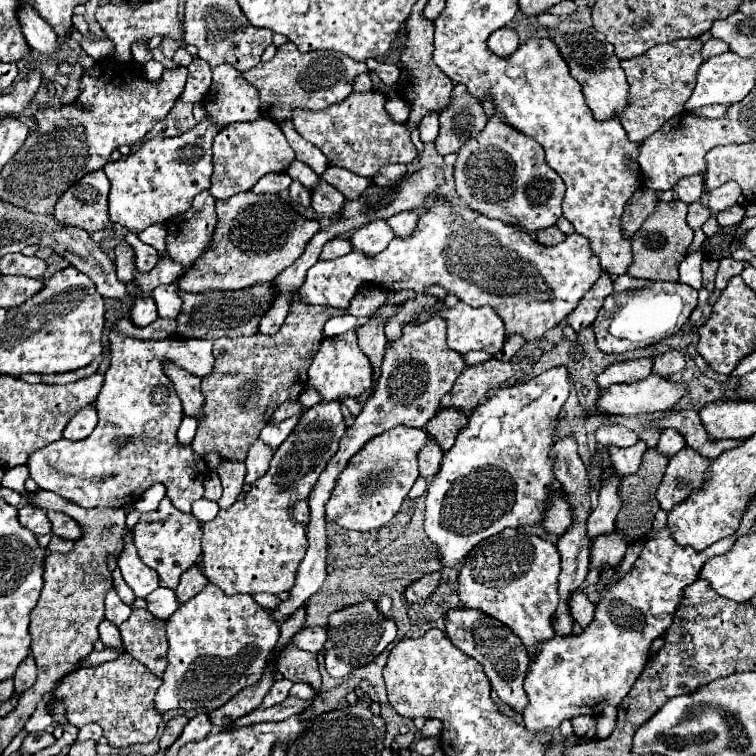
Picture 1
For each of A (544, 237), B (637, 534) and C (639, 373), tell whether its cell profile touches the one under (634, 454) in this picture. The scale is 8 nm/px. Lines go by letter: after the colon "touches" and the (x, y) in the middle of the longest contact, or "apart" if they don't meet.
A: apart
B: touches (639, 466)
C: apart

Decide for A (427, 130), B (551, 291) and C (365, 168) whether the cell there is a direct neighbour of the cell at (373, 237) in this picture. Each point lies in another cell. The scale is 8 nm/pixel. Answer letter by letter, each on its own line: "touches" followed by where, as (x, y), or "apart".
A: apart
B: touches (377, 252)
C: apart

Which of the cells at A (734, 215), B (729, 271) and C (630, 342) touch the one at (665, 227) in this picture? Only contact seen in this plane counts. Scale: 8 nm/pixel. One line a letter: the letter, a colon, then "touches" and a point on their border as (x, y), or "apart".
A: apart
B: apart
C: touches (663, 280)

